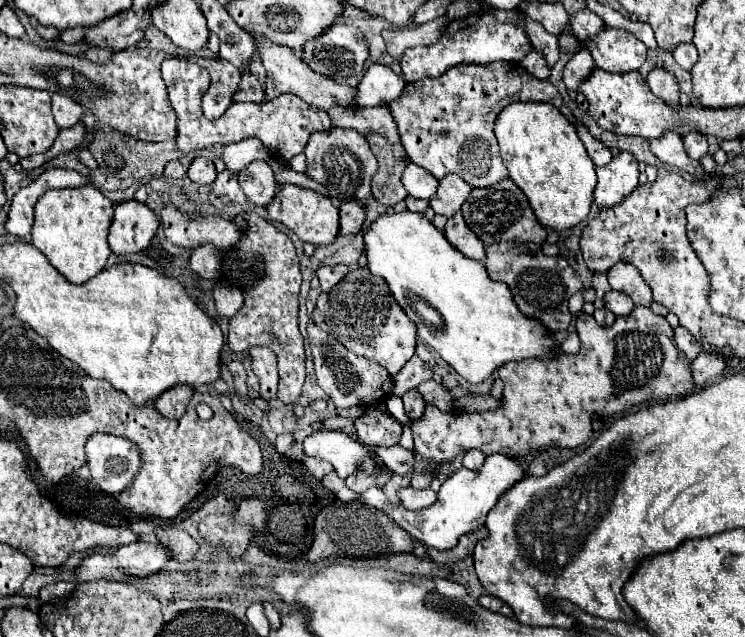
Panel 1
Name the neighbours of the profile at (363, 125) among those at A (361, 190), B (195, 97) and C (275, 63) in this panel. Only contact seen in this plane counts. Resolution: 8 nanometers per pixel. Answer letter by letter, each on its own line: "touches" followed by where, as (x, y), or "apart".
A: touches (351, 129)
B: touches (330, 118)
C: touches (343, 106)

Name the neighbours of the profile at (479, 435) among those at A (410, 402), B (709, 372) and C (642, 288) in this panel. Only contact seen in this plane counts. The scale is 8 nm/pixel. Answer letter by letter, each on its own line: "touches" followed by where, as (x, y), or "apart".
A: touches (421, 416)
B: touches (691, 373)
C: touches (643, 305)

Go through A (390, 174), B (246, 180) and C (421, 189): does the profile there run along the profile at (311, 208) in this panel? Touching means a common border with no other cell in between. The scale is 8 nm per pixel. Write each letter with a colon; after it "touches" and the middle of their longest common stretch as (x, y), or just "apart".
A: apart
B: touches (273, 197)
C: apart

